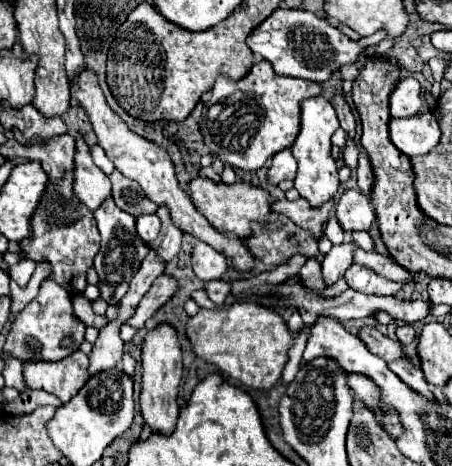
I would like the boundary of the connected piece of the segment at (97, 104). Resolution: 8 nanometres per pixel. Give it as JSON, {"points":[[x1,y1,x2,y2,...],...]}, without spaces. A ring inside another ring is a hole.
{"points":[[85,70,85,72,77,78,77,82,71,86,71,94,73,94,73,98,85,108,85,112,89,114,89,120,91,120,93,130,95,130,95,134,97,134,99,146,105,150,107,158,115,164,115,168,117,168,125,178,135,180,135,182,143,188,145,196,147,196,151,202,155,202,157,206,165,206,165,208,169,210,171,222,173,222,175,226,179,226,181,232,187,232,187,234,191,234,191,236,195,236,195,238,207,242,207,244,213,246,217,252,221,252,223,256,231,258,231,268,233,268,233,270,243,272,243,274,245,274,245,272,253,272,253,268,255,268,255,258,251,256,251,252,249,252,249,248,245,246,245,242,243,242,239,236,235,236,235,234,221,234,219,230,215,230,215,228,207,222,207,218,203,218,203,216,195,210,191,198,189,198,189,196,179,188,179,184,177,184,177,176,175,176,175,170,173,170,173,162,171,162,171,158,167,156,167,152,165,152,161,146,157,146,155,142,149,142,149,140,137,136,135,132,131,132,131,130,127,128,127,124,107,106,105,96,103,96,103,92,101,92,101,88,99,88,99,84,97,84,97,76,95,76,91,70]]}

